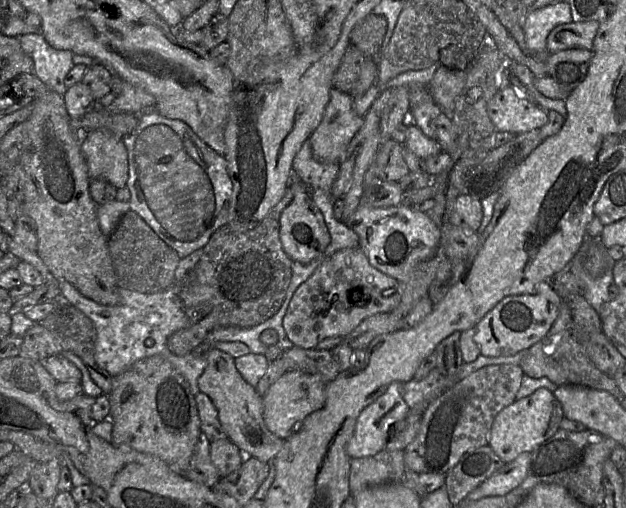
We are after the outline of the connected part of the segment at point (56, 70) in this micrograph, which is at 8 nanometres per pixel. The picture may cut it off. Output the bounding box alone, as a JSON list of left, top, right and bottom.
[18,33,75,96]

